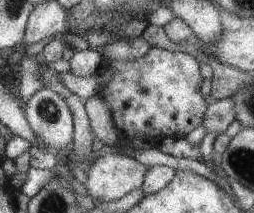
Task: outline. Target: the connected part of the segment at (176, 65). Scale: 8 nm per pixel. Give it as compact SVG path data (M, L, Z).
M150 47L142 58L103 65L88 78L68 71L56 72L56 79L80 100L102 95L110 107L116 130L128 139L146 137L158 142L162 138L185 137L204 119L206 103L198 91L198 85L203 81L198 75L198 61L186 53Z

